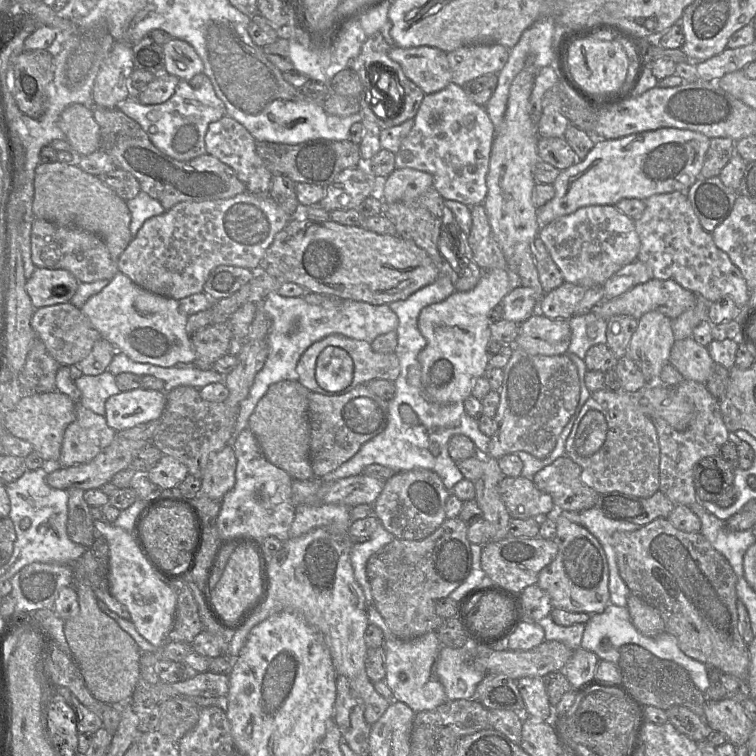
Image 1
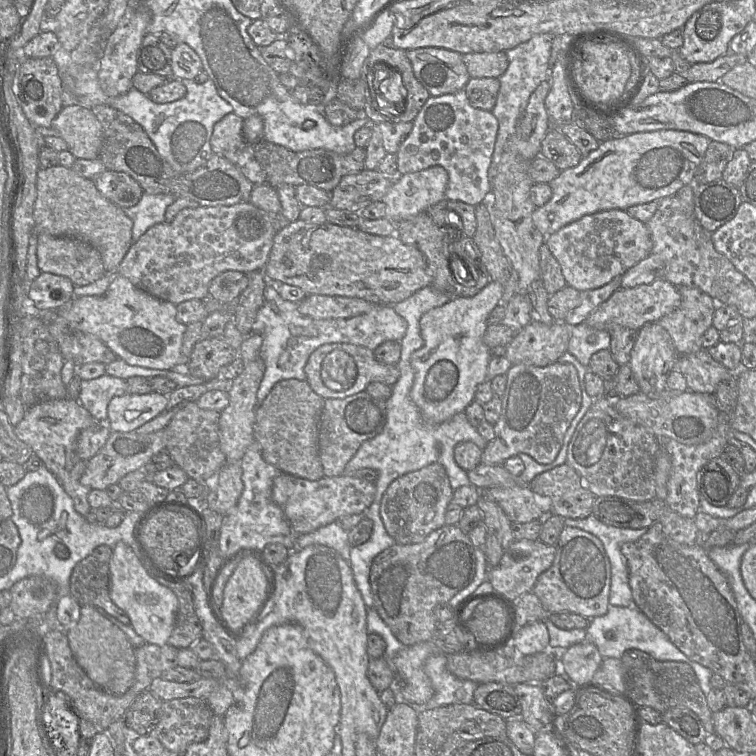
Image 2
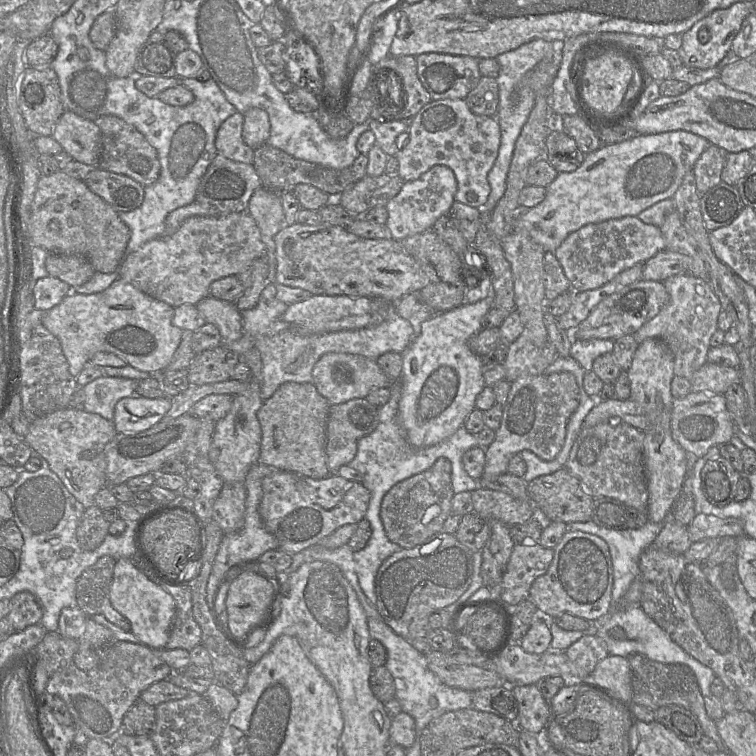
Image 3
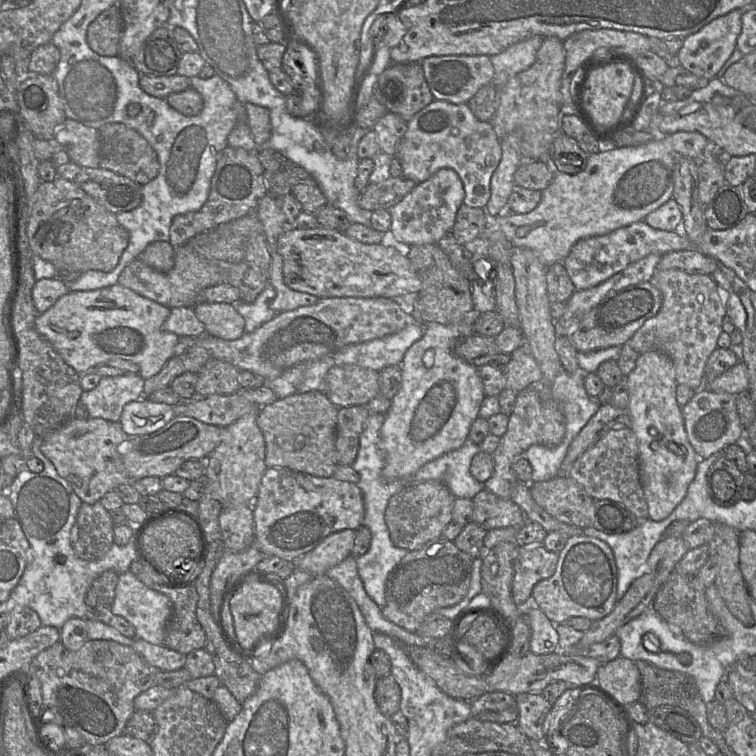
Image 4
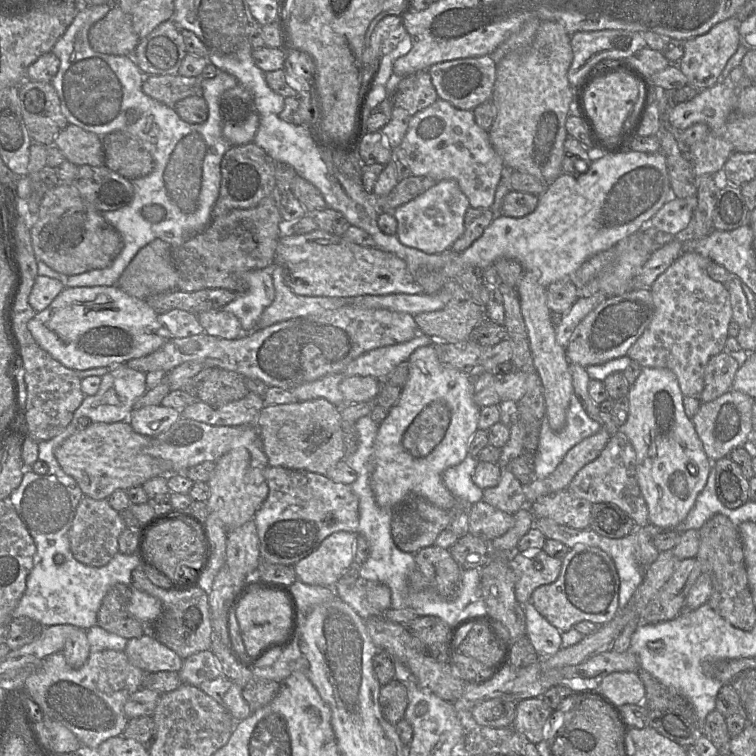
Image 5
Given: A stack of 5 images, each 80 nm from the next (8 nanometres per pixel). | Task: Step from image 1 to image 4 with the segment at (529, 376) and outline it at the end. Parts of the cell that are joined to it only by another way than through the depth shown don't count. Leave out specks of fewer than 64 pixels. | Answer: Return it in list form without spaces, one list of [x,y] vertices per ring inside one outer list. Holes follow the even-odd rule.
[[[529,387],[516,394],[513,412],[508,416],[506,433],[492,454],[494,471],[484,483],[486,490],[493,494],[510,499],[515,485],[519,482],[512,469],[514,459],[524,453],[532,445],[555,447],[561,443],[565,435],[565,417],[553,396],[549,400],[541,400],[538,391]]]

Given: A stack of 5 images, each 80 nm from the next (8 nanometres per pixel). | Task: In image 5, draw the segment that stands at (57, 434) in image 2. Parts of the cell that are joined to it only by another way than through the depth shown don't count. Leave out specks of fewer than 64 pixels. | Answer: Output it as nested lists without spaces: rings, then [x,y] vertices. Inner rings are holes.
[[[128,421],[92,422],[59,445],[55,457],[63,471],[75,479],[85,496],[102,500],[115,490],[142,486],[149,479],[174,473],[170,461],[148,453],[150,441],[150,437],[135,432]]]

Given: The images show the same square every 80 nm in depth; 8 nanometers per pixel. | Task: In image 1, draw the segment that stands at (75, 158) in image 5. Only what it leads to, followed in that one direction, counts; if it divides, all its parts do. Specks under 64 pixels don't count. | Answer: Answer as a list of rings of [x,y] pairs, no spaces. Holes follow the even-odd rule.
[[[82,104],[67,106],[58,119],[58,126],[67,136],[67,141],[81,156],[87,156],[101,147],[100,127],[94,118],[92,108]]]

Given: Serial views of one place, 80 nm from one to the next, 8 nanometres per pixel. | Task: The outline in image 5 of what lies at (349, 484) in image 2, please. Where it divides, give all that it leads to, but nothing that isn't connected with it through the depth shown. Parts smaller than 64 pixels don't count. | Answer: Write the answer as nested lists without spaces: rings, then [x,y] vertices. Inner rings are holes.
[[[268,466],[264,470],[264,477],[268,495],[252,518],[257,526],[259,552],[263,562],[294,567],[315,551],[329,535],[340,531],[358,533],[359,500],[349,485],[336,483],[326,475],[283,467]]]

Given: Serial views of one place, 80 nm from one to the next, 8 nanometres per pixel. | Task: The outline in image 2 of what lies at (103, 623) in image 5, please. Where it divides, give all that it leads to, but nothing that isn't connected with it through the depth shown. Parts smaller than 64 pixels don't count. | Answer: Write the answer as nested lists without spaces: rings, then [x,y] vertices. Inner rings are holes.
[[[100,545],[78,562],[70,576],[70,594],[81,606],[100,607],[121,623],[130,625],[128,615],[110,597],[111,557],[112,548]]]

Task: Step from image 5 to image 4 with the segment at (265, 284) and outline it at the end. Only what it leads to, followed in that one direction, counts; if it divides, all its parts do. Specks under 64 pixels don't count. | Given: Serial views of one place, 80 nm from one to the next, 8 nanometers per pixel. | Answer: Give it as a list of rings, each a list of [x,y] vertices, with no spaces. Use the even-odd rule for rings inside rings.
[[[270,282],[251,303],[238,301],[234,304],[236,310],[245,320],[245,332],[249,333],[271,320],[277,313],[270,308],[270,303],[276,296],[276,291]]]

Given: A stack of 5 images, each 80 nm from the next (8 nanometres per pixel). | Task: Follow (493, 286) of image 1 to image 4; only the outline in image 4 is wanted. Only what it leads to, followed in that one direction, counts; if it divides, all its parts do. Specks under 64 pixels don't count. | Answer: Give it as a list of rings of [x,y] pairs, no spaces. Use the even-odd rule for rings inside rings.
[[[473,309],[455,324],[425,324],[423,337],[406,351],[401,363],[401,386],[380,430],[380,449],[384,459],[381,475],[386,482],[410,479],[426,463],[460,448],[467,440],[472,423],[479,417],[485,395],[478,368],[455,356],[453,346],[459,338],[474,333],[474,323],[479,315],[480,312]]]

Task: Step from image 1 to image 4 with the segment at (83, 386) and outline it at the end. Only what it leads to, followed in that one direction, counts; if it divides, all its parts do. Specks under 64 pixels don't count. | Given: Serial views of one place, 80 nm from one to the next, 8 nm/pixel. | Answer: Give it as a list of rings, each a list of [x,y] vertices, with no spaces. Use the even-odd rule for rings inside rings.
[[[139,373],[103,376],[94,389],[83,390],[80,402],[87,407],[91,418],[116,422],[127,403],[142,398],[144,382]]]

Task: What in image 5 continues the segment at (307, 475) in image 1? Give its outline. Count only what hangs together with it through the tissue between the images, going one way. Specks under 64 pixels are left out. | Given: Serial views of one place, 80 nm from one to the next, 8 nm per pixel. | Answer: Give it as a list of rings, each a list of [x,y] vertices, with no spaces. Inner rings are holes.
[[[322,398],[264,406],[254,422],[269,467],[310,471],[321,475],[327,475],[339,461],[347,457],[341,424],[340,408]]]

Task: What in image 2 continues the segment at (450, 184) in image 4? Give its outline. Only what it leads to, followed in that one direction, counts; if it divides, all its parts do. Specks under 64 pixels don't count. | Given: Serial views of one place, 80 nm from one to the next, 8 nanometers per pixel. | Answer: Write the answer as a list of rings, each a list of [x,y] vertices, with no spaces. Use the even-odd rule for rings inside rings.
[[[440,165],[398,175],[382,200],[387,206],[386,217],[396,224],[427,212],[429,207],[446,199],[448,179],[448,172]]]

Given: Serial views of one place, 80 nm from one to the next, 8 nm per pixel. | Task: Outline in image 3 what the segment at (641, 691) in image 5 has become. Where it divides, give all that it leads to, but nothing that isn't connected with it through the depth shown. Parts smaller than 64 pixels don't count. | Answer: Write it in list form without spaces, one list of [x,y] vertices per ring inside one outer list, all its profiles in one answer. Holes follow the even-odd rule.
[[[608,655],[591,674],[594,683],[611,692],[618,700],[632,704],[631,667],[626,657]]]

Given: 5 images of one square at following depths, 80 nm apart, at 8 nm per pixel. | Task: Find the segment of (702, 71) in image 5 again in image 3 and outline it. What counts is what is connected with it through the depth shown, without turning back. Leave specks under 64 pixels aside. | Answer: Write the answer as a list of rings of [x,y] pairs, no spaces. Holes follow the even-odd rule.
[[[737,2],[725,9],[716,9],[696,22],[682,34],[682,45],[678,53],[684,66],[700,69],[716,67],[730,52],[732,41],[739,33],[745,18],[753,12],[753,2]]]

